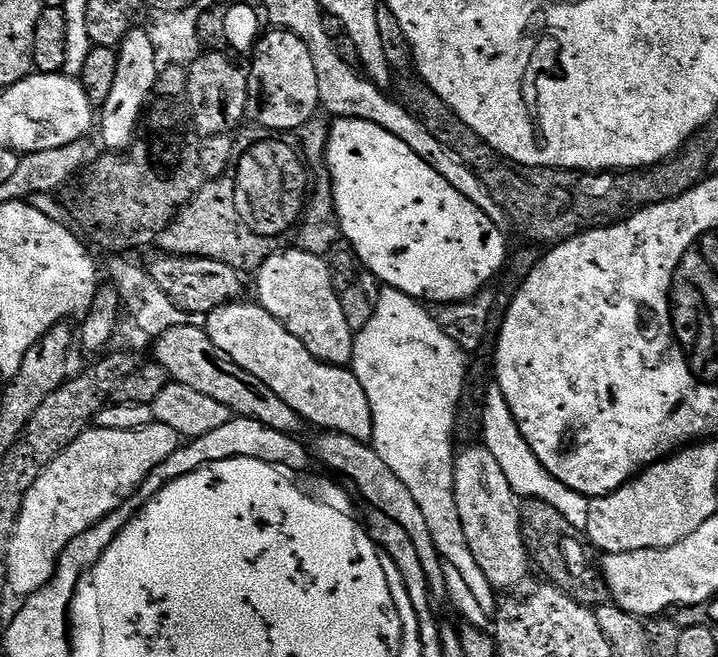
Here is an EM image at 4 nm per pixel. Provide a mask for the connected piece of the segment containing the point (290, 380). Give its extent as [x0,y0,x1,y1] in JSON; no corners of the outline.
[203,302,374,441]

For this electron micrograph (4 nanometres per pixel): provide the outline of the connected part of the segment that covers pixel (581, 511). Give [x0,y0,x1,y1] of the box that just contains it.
[482,390,590,530]

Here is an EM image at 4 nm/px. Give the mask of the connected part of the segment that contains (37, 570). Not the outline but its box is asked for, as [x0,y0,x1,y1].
[9,422,182,598]

